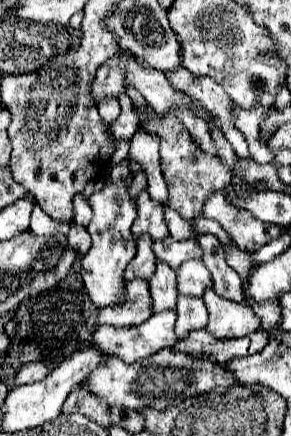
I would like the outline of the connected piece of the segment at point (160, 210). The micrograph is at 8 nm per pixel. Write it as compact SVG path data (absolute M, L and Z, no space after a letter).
M146 190L136 196L136 206L138 218L132 226L132 234L136 238L140 234L150 234L152 240L164 240L168 236L168 228L164 222L164 206L158 206L158 202L154 202Z

